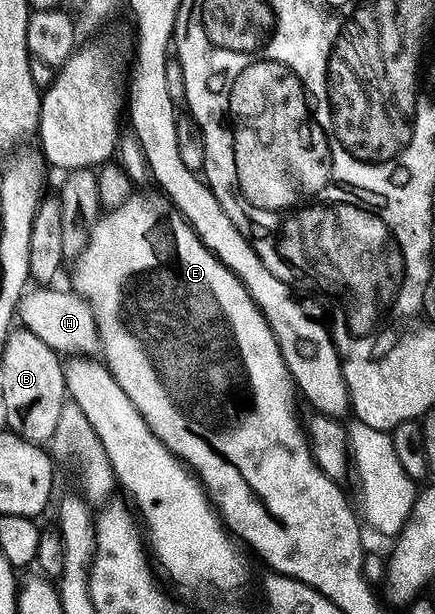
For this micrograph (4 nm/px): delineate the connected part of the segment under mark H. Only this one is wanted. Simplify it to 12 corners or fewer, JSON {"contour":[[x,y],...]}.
{"contour":[[27,289],[17,321],[62,356],[100,343],[81,294]]}

